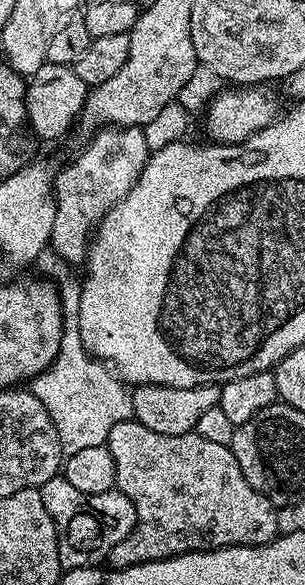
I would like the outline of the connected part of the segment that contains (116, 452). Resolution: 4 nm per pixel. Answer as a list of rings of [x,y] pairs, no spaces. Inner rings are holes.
[[[135,419],[120,420],[109,435],[107,446],[115,458],[116,491],[122,492],[137,511],[137,524],[123,542],[109,551],[110,569],[130,568],[156,560],[169,560],[184,552],[214,552],[216,548],[254,548],[277,539],[277,508],[239,470],[228,444],[207,442],[194,430],[187,434],[155,434]]]

